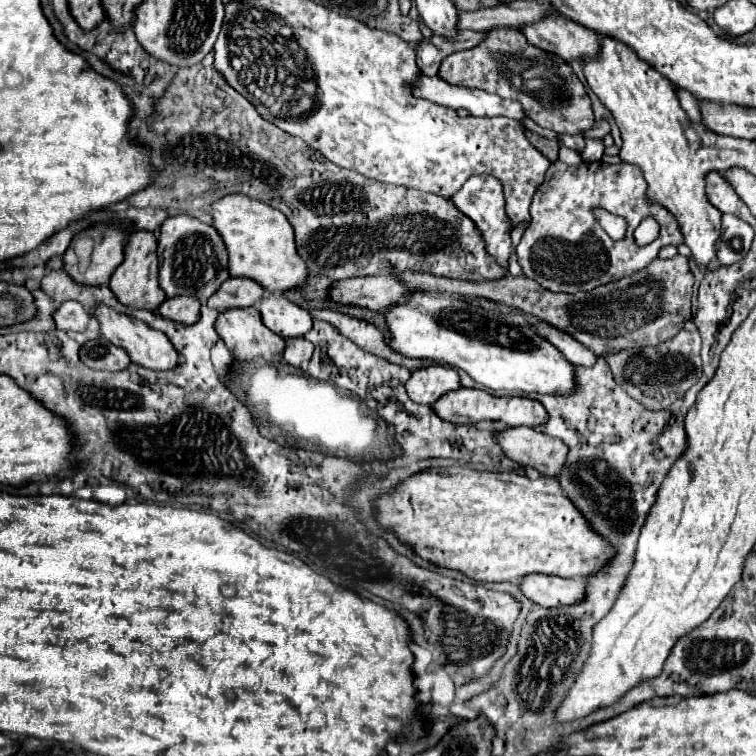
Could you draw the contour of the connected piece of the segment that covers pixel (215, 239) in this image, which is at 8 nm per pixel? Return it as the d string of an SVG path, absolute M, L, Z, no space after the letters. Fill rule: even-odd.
M191 215L167 217L159 227L159 285L167 297L187 295L201 303L207 301L219 285L229 277L227 273L227 251L219 233Z

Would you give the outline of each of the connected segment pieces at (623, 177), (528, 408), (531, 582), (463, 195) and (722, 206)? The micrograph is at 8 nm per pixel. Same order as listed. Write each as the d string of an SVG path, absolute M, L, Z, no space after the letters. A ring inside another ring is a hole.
M555 161L547 169L541 187L535 191L531 203L531 223L517 245L517 257L523 273L545 289L577 293L591 291L599 285L637 273L657 257L661 247L681 243L683 233L677 219L663 205L649 201L647 181L637 165L607 165L603 161L593 161L569 167ZM597 207L627 219L629 229L625 239L613 241L607 233L601 233L601 225L593 215L593 209ZM645 217L653 217L661 231L653 243L639 247L633 239L633 231Z
M467 387L445 393L433 405L433 409L443 421L457 423L457 425L479 423L479 421L487 419L487 421L503 421L509 427L519 427L519 425L539 427L539 425L543 425L543 421L547 421L547 411L543 409L543 405L539 401L533 401L533 399L527 399L527 397L495 397L495 395L489 395L487 391L467 389Z
M531 573L521 579L519 591L533 603L541 607L553 605L573 605L575 601L583 601L583 579L581 577L553 577Z
M475 175L467 181L465 189L459 189L457 193L453 193L451 203L467 217L473 219L475 227L479 229L487 253L495 259L495 263L503 269L509 269L509 257L513 253L513 243L511 243L511 219L505 213L505 199L503 199L503 185L499 179L495 179L493 175Z
M711 171L707 175L707 187L705 189L707 189L709 203L715 205L721 213L737 213L741 199L717 171Z

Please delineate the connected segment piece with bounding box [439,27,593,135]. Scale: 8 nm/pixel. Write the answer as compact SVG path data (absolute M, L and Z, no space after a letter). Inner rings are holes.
M515 27L489 29L481 45L451 53L441 61L439 77L451 85L487 89L487 93L495 93L503 99L519 101L529 119L557 133L579 135L593 125L591 99L567 61L555 53L529 45Z

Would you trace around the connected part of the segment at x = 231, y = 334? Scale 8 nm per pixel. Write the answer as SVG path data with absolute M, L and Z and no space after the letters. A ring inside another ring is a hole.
M255 307L223 311L215 329L239 361L253 361L257 357L275 361L277 353L283 353L283 337L265 327L261 313Z

